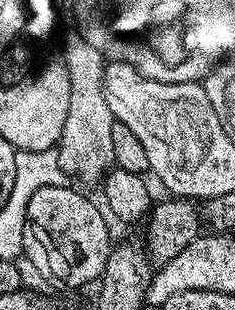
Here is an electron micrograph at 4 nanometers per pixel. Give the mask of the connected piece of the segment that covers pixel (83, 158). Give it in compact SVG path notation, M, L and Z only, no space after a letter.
M81 35L71 38L66 43L65 49L63 45L63 56L67 75L71 79L71 104L67 106L67 119L63 122L63 135L56 146L57 158L61 164L61 170L70 178L78 177L85 185L93 185L96 181L98 184L104 182L106 173L114 168L113 160L115 159L115 151L111 144L113 112L111 107L107 107L107 95L103 91L107 58L99 51L95 51L95 47L91 47L91 43L87 43L84 36Z

